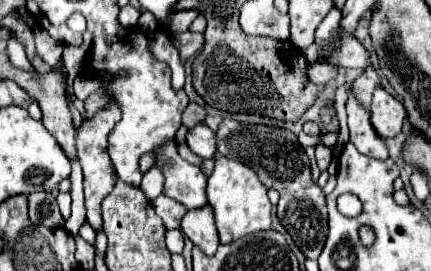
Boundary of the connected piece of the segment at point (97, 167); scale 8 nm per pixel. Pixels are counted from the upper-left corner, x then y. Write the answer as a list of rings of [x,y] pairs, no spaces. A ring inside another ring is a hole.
[[[110,101],[99,109],[93,117],[85,119],[77,129],[77,155],[83,167],[83,191],[85,191],[85,207],[87,207],[87,223],[93,229],[101,229],[101,201],[113,189],[117,175],[113,171],[111,159],[107,155],[109,133],[121,119],[121,110],[115,101]]]

